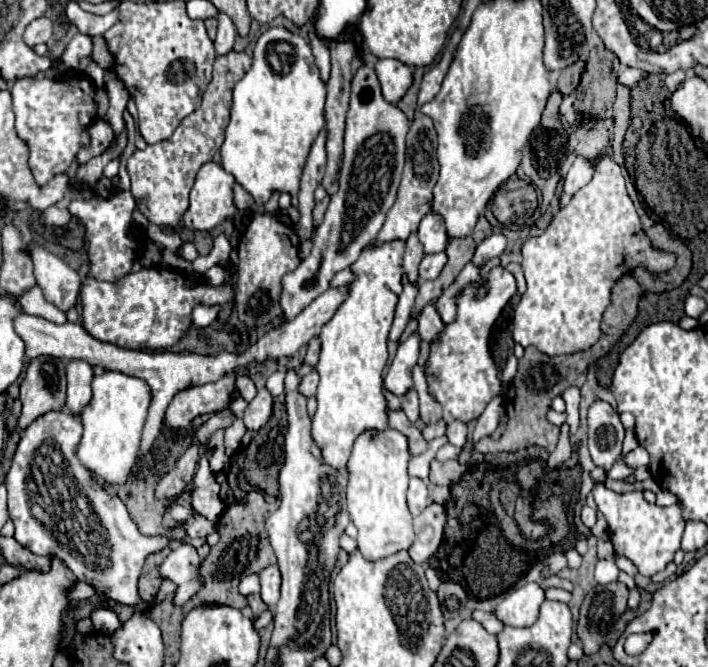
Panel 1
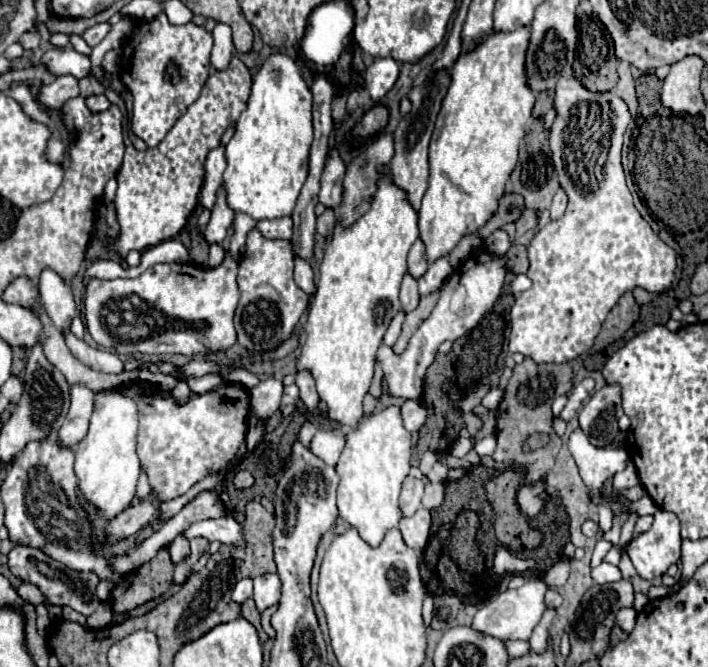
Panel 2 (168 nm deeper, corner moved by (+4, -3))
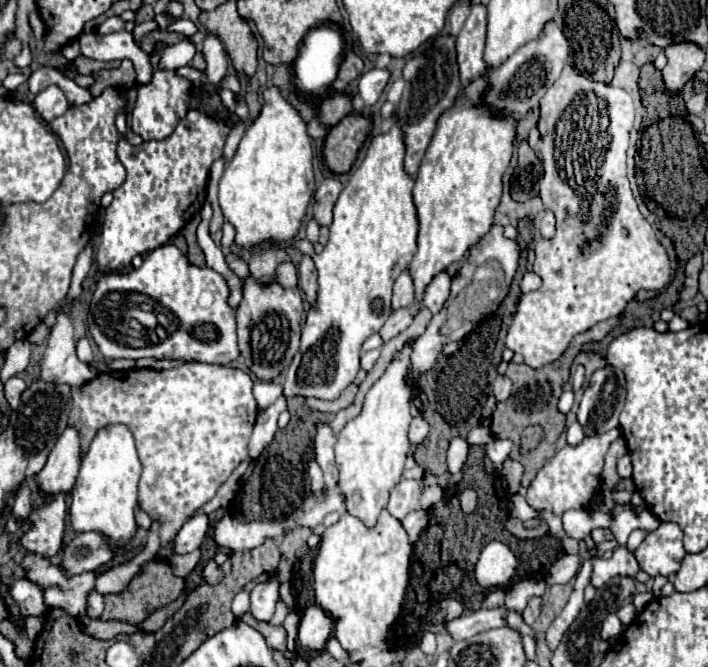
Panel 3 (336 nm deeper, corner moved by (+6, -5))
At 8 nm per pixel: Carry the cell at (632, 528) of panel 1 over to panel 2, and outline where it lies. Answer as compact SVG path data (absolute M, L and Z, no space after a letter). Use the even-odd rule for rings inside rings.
M657 510L651 530L631 540L627 554L641 578L651 580L663 576L681 556L679 518L673 512Z

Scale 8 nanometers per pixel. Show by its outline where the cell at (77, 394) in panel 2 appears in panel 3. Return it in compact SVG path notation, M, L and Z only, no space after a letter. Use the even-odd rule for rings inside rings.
M67 426L65 432L57 438L55 448L51 450L47 464L37 474L41 478L41 490L65 490L71 492L77 470L81 464L81 438L75 426Z

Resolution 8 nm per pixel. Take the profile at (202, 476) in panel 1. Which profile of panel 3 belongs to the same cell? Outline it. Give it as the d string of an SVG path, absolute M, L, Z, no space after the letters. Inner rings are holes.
M27 552L21 560L21 568L25 570L25 578L33 584L37 584L43 590L43 600L47 608L63 608L71 616L85 616L87 610L87 596L95 590L97 572L85 572L85 574L69 574L63 566L53 564L49 558Z

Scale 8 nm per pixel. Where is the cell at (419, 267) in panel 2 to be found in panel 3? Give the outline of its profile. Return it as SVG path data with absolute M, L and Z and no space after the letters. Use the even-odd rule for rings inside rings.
M403 270L395 282L395 288L393 288L393 308L409 306L413 302L413 298L415 298L413 278L411 278L409 270Z

